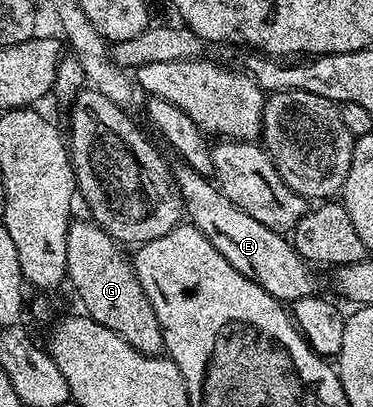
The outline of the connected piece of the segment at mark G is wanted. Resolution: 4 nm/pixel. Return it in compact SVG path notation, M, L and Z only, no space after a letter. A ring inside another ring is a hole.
M71 221L68 228L68 260L66 277L68 286L78 293L82 301L81 309L96 324L112 328L120 340L132 344L136 352L147 354L152 358L159 357L165 351L164 336L160 320L156 320L156 308L148 300L144 288L134 271L134 263L125 254L123 247L115 242L114 237L103 230L97 222Z

